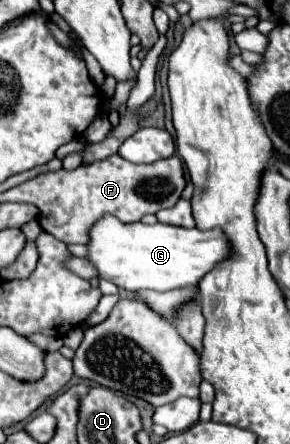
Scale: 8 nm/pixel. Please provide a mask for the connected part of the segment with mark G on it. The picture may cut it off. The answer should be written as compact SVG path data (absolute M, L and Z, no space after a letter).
M102 216L98 224L92 224L92 230L88 230L88 256L86 260L96 268L98 278L108 280L124 290L158 290L166 292L172 288L188 288L196 286L198 280L210 272L220 260L228 256L228 240L220 230L198 230L198 228L180 228L180 226L168 226L168 224L124 224L116 220L116 216Z

